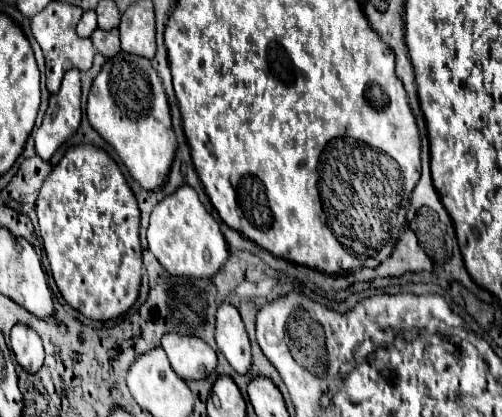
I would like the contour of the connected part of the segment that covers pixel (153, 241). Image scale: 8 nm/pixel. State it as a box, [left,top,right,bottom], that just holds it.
[147,186,229,278]

